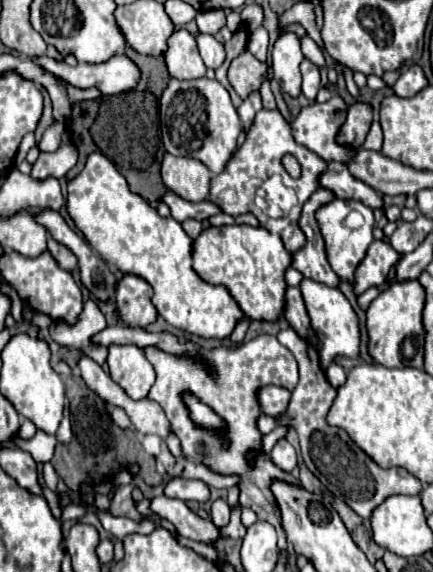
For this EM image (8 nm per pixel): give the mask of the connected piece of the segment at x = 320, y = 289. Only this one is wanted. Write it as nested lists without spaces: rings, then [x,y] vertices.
[[[308,278],[302,280],[300,290],[302,290],[304,302],[306,302],[310,320],[312,320],[312,328],[322,342],[320,366],[326,370],[334,362],[336,356],[358,358],[360,356],[360,324],[358,324],[358,316],[356,316],[352,304],[346,300],[346,296],[338,288],[324,286],[324,284],[308,280]]]

